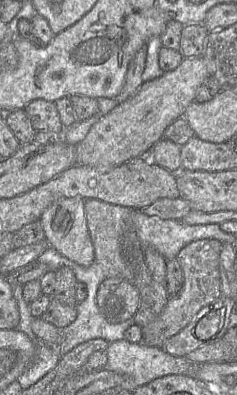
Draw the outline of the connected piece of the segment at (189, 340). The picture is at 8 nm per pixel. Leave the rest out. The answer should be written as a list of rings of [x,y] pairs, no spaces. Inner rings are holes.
[[[210,305],[202,307],[188,325],[164,343],[163,350],[172,356],[186,357],[190,352],[215,342],[214,337],[207,340],[200,340],[194,334],[197,323],[211,311],[212,306]]]

